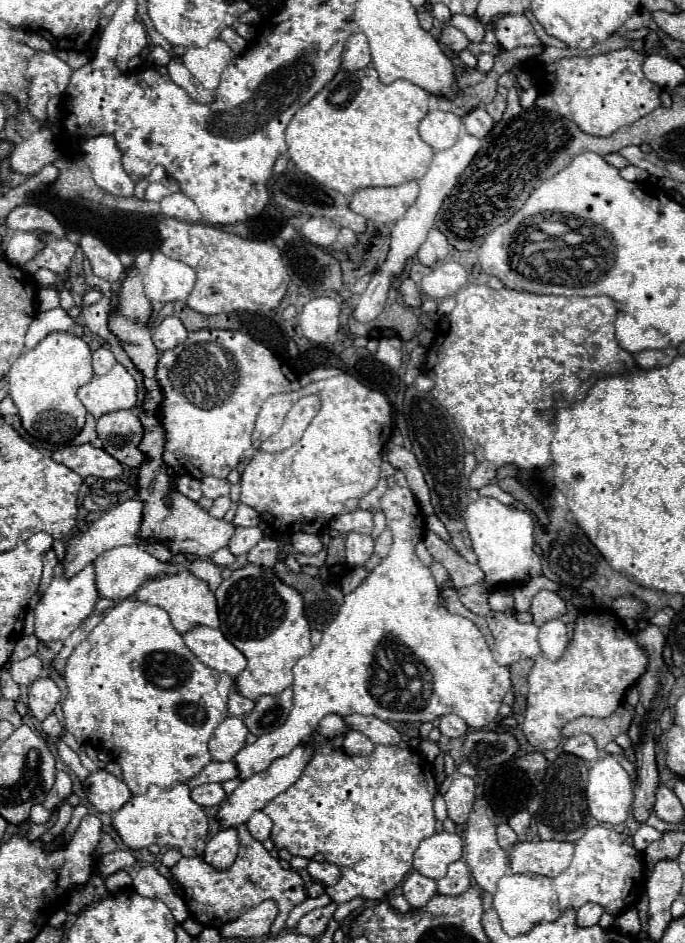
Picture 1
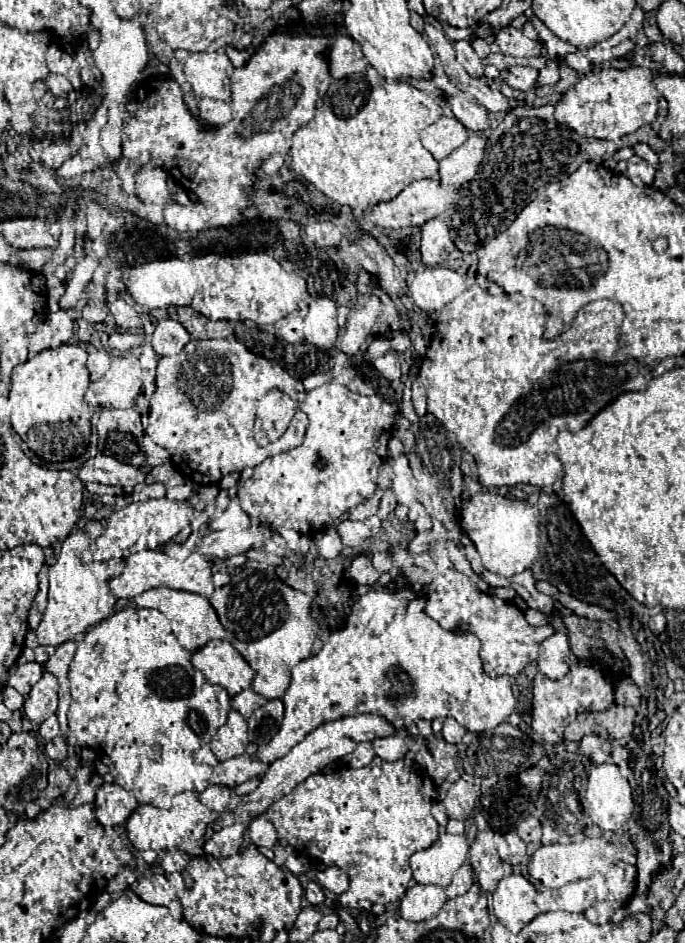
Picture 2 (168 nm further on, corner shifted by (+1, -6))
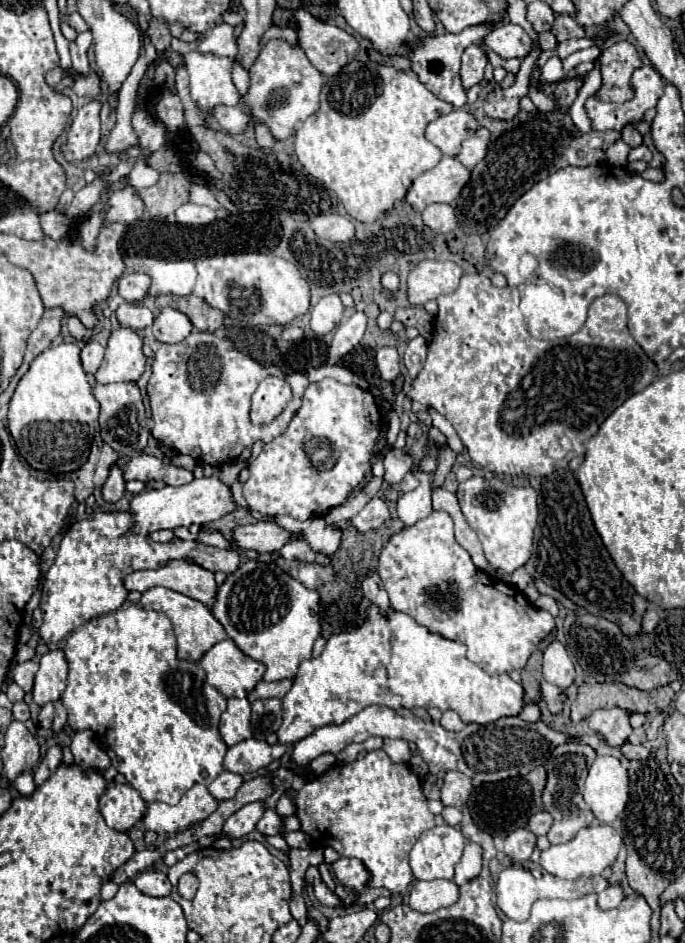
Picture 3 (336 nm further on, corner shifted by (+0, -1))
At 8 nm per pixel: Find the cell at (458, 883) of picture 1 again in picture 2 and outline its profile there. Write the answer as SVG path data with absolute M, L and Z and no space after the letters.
M462 865L462 867L454 873L450 885L446 887L446 895L448 895L450 899L454 899L454 897L458 897L458 895L464 895L464 893L470 889L470 885L472 885L472 871L470 871L468 865Z

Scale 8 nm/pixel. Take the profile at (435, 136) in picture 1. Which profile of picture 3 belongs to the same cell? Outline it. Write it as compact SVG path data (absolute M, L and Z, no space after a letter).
M453 110L453 112L429 122L425 136L445 156L457 156L461 142L465 138L473 136L477 128L479 128L479 124L473 118L473 114L469 114L467 110Z

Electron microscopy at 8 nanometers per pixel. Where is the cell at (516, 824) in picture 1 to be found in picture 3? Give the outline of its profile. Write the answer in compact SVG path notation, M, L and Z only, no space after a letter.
M537 812L537 814L535 814L535 816L531 816L531 820L527 822L527 830L529 830L529 832L533 832L535 836L547 834L547 830L549 830L551 822L553 822L551 814L547 814L547 812Z

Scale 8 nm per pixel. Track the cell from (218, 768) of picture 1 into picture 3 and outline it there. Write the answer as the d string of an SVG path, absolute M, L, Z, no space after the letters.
M253 738L243 740L227 750L225 760L223 760L223 768L245 776L245 774L257 772L259 768L265 768L273 760L279 760L285 752L287 752L285 744L269 746L267 742L253 740Z

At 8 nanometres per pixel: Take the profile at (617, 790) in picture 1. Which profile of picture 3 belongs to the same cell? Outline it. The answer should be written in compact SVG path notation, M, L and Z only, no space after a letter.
M597 756L585 780L585 802L595 818L611 824L629 800L628 771L615 756Z

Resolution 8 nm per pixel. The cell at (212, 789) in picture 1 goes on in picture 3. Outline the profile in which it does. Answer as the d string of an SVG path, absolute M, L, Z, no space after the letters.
M221 772L211 784L209 784L209 792L215 800L231 800L237 792L237 788L243 784L243 776L233 774L233 772Z

